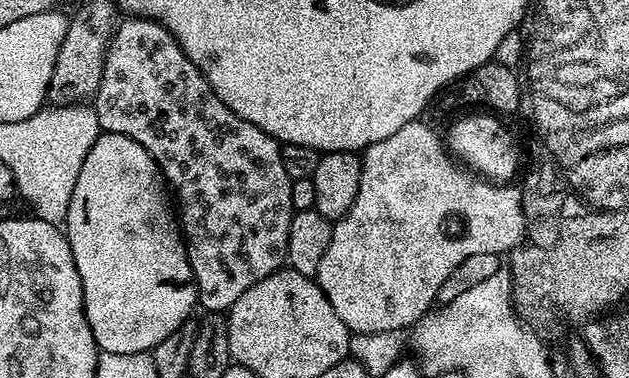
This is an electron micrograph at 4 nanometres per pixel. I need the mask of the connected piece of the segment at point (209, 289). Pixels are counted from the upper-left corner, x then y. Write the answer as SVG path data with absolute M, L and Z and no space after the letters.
M125 17L118 22L113 39L109 42L109 51L105 55L103 77L99 81L99 89L95 96L95 110L102 132L119 133L123 137L131 137L139 141L139 145L143 145L143 149L151 153L161 174L165 176L165 182L171 188L176 206L179 208L179 226L185 240L185 252L193 270L193 279L197 282L197 298L200 306L206 307L204 309L206 312L228 312L229 308L235 305L235 301L239 301L239 297L243 297L243 293L251 289L253 283L263 281L263 277L282 270L286 262L287 233L291 229L294 212L291 205L291 185L294 179L287 177L287 169L283 169L282 144L272 139L267 133L263 133L259 125L251 125L251 121L243 121L239 113L231 113L231 109L227 109L227 105L219 101L219 97L213 92L211 85L203 77L203 73L189 60L187 53L183 53L179 41L175 41L175 37L162 23L158 23L156 19L144 17Z

